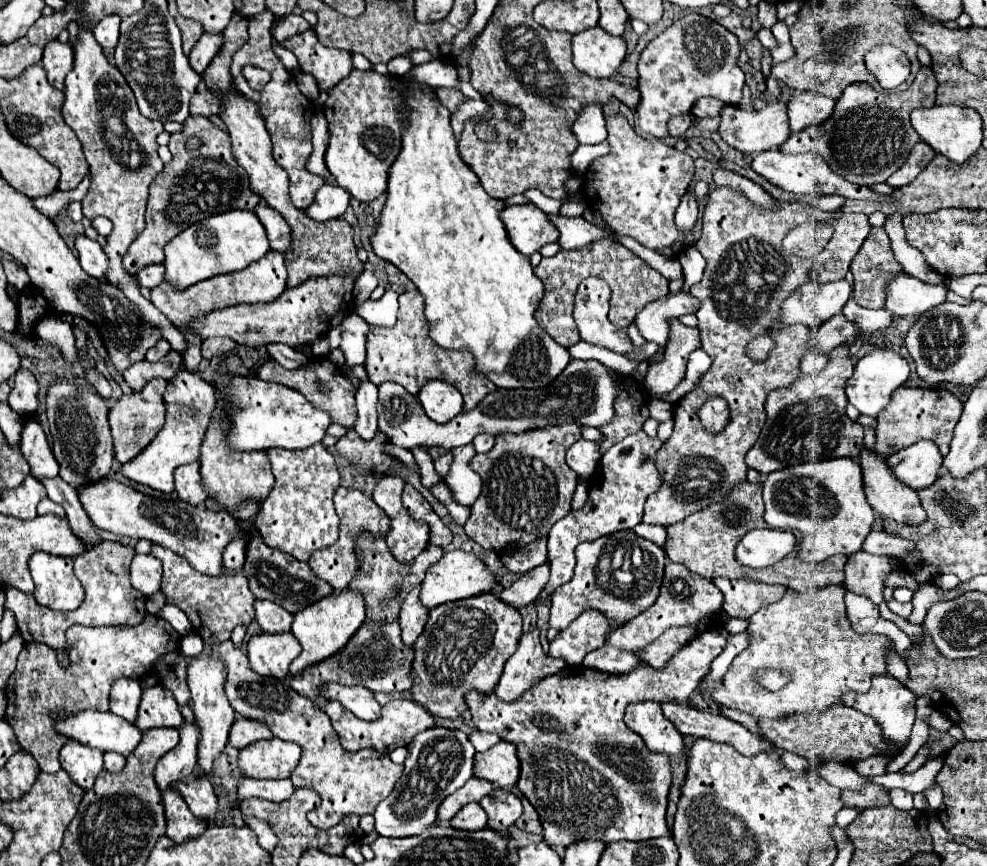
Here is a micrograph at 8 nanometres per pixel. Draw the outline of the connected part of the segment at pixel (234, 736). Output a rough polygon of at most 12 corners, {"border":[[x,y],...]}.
{"border":[[238,719],[230,729],[230,745],[244,749],[272,739],[260,721]]}

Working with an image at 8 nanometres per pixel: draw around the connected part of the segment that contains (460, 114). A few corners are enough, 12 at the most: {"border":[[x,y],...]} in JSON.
{"border":[[466,99],[452,113],[452,129],[458,141],[468,119],[490,113],[482,99]]}

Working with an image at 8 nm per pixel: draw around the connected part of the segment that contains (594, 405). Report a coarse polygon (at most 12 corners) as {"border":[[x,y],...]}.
{"border":[[596,359],[544,389],[496,389],[432,423],[398,383],[378,387],[390,443],[452,449],[476,435],[604,427],[620,373]]}

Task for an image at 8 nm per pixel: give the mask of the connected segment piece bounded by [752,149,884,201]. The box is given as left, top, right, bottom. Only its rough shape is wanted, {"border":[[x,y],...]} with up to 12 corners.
{"border":[[764,151],[752,169],[790,193],[884,201],[816,153]]}

